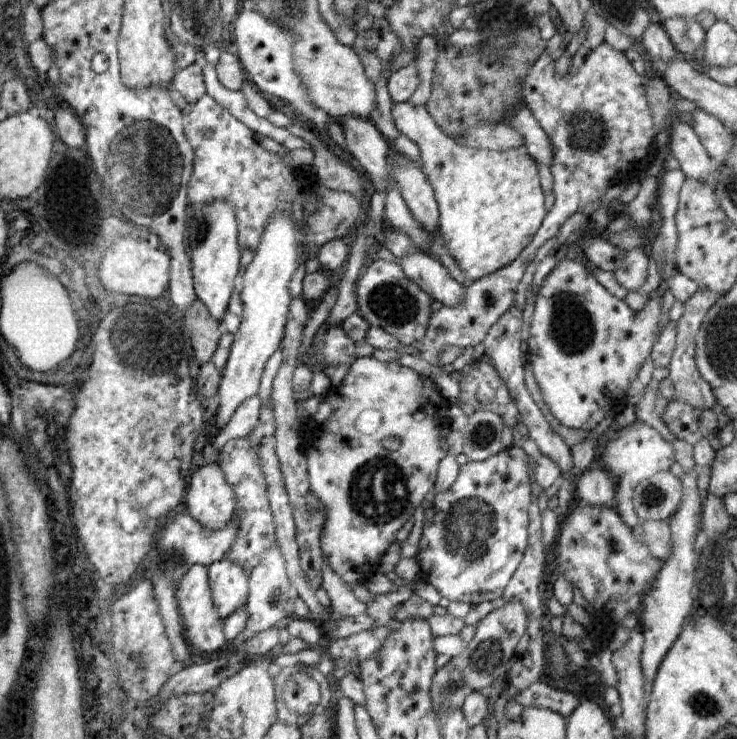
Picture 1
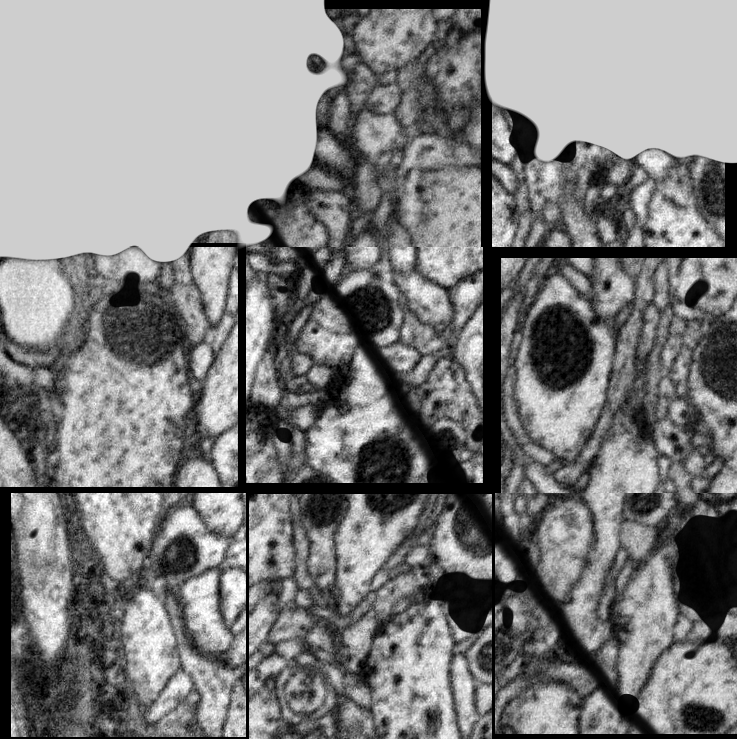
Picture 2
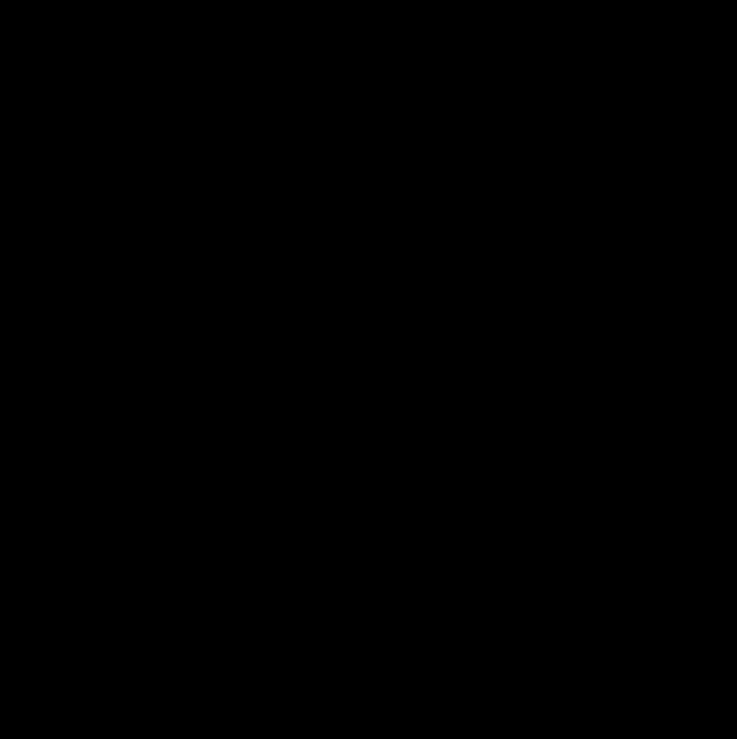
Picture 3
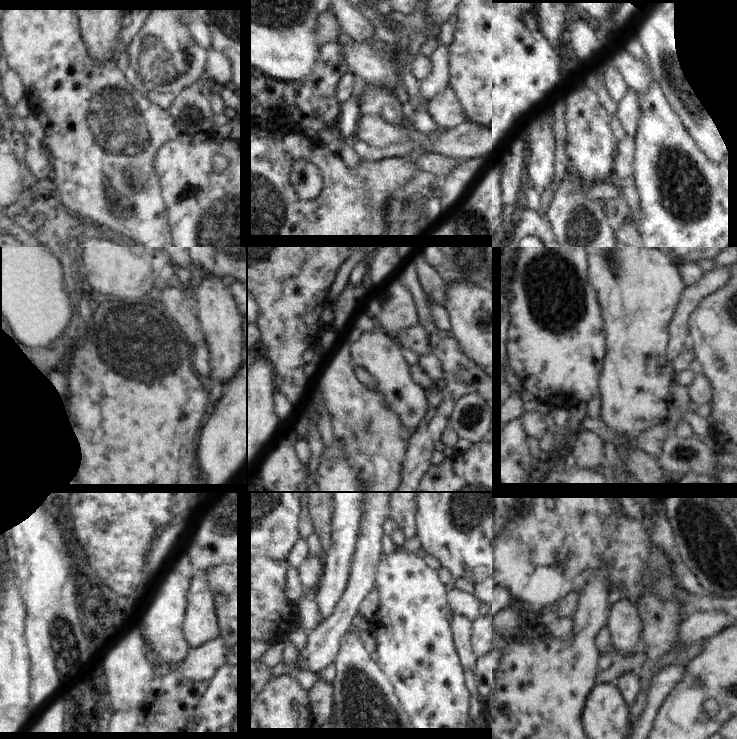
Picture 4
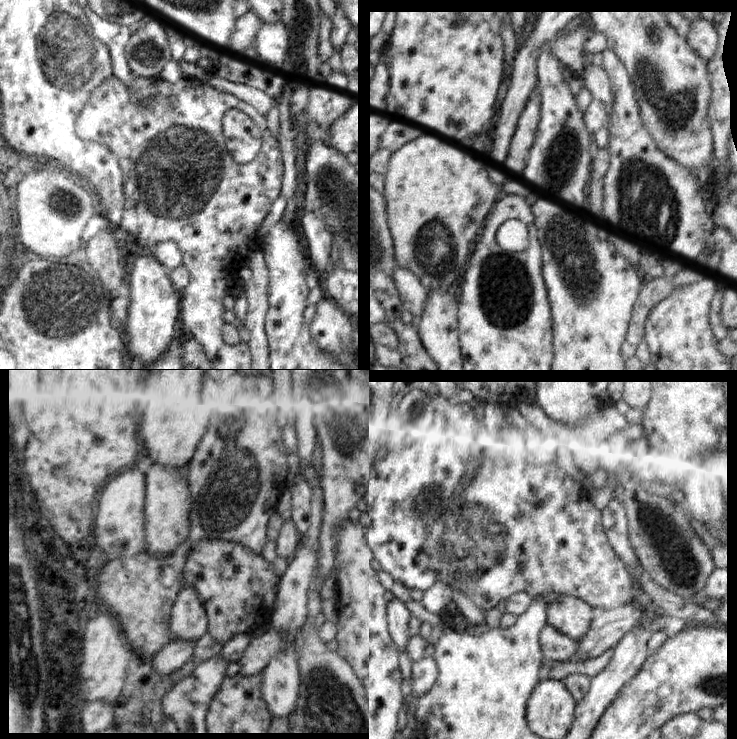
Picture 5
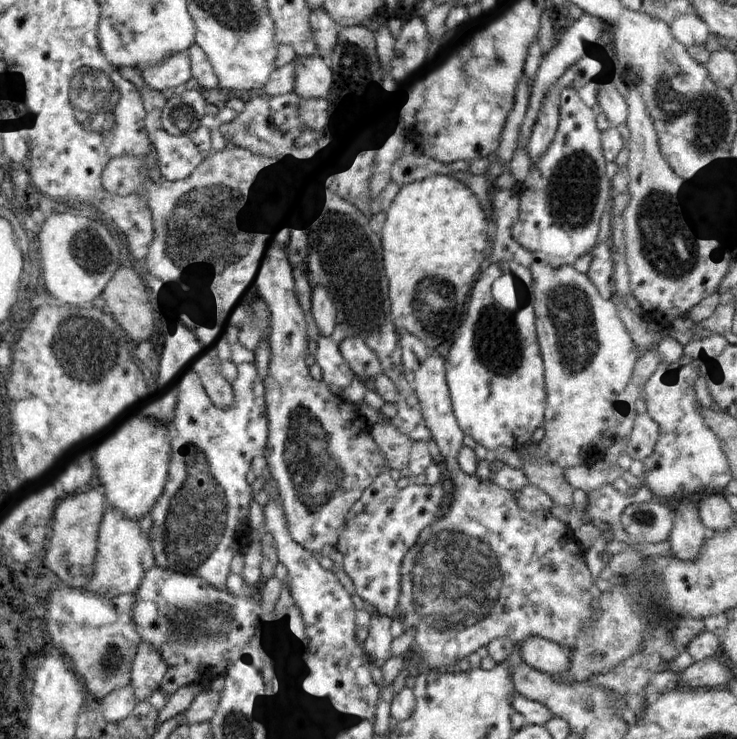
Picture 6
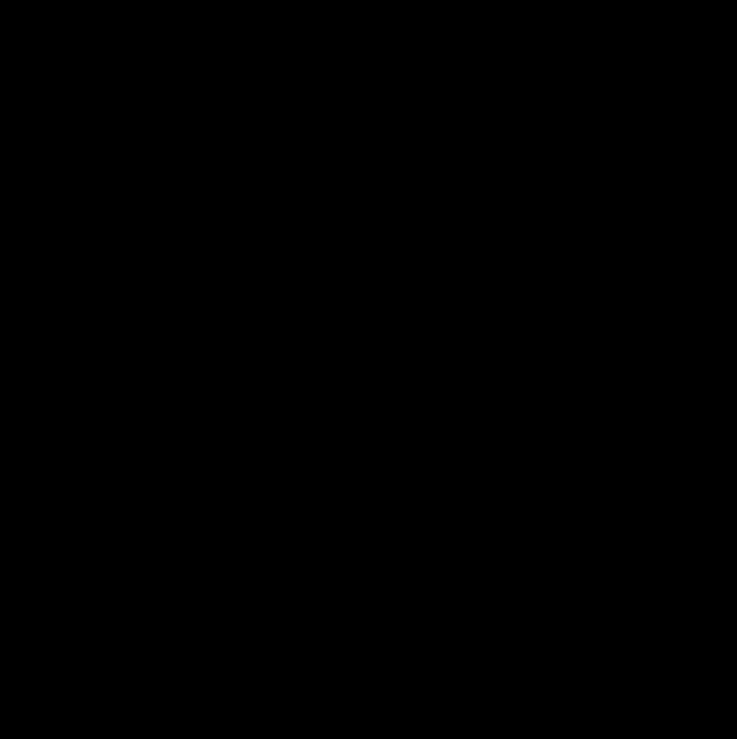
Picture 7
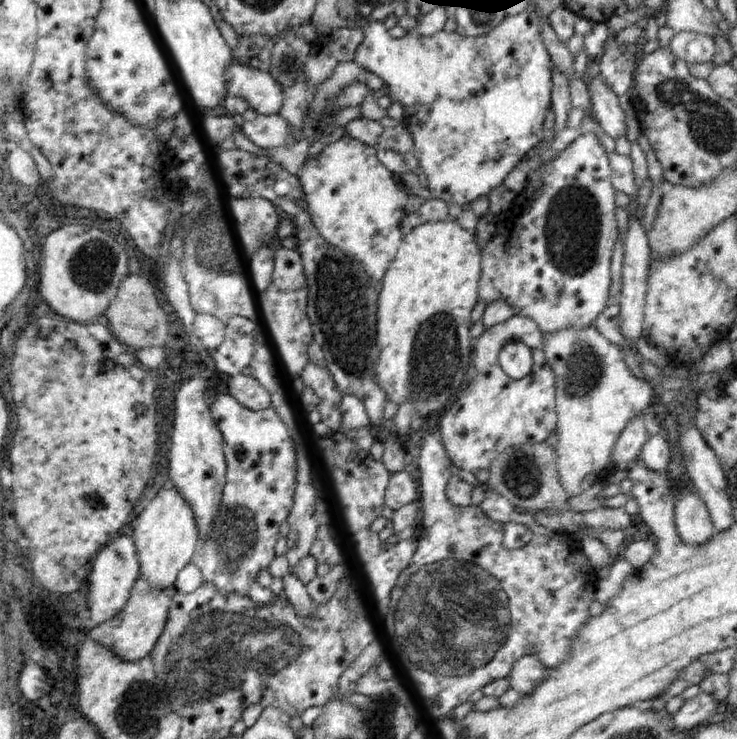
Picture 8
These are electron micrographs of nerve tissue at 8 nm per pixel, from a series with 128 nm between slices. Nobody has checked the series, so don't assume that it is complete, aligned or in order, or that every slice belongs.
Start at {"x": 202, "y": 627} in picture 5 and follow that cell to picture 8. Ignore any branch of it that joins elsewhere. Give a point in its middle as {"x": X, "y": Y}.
{"x": 168, "y": 732}

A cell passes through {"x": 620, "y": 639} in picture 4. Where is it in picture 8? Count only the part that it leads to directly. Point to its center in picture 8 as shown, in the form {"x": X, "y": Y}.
{"x": 528, "y": 674}

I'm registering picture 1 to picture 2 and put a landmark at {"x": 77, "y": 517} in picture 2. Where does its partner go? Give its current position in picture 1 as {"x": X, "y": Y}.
{"x": 62, "y": 523}

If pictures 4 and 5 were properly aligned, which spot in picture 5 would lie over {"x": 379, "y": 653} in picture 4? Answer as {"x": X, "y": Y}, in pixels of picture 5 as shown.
{"x": 346, "y": 637}

